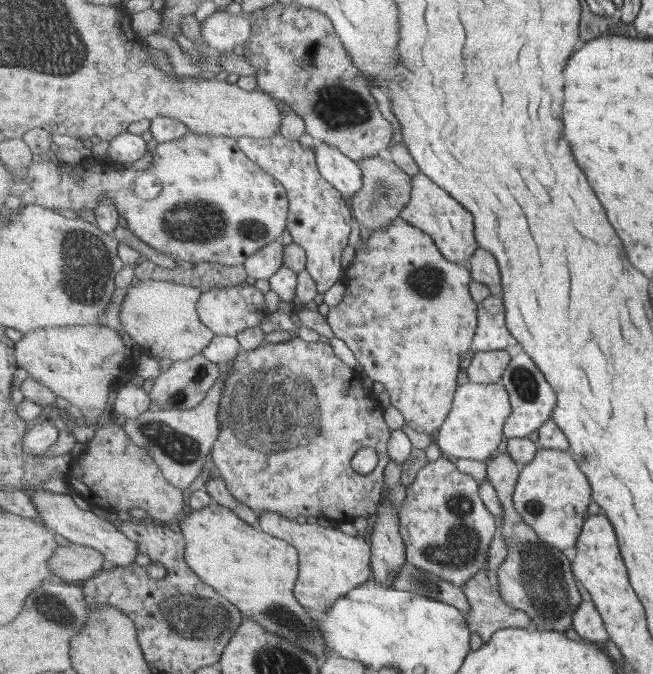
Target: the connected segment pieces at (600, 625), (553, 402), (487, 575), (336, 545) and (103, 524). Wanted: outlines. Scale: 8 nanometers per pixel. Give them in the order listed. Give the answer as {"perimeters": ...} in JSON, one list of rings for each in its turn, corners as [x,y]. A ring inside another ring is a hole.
{"perimeters":[[[[582,602],[573,614],[574,630],[588,642],[605,648],[609,632],[601,613],[593,602]]],[[[525,351],[511,359],[501,382],[508,390],[512,402],[512,415],[505,423],[504,436],[508,439],[527,439],[552,418],[553,410],[558,406],[556,390],[545,379],[532,356]]],[[[485,569],[473,575],[471,580],[465,583],[464,592],[469,598],[471,611],[467,614],[467,624],[471,632],[477,632],[484,643],[488,643],[493,635],[504,628],[528,628],[534,627],[534,622],[527,612],[523,612],[513,606],[509,606],[501,594],[501,582],[496,571]]],[[[264,512],[260,528],[271,536],[289,541],[300,552],[299,578],[295,583],[295,596],[309,609],[325,611],[341,597],[374,575],[372,570],[373,548],[361,535],[349,536],[337,527],[319,524],[299,524],[277,512]]],[[[40,489],[30,490],[30,493],[31,500],[44,519],[45,525],[53,532],[60,534],[71,543],[93,547],[103,552],[105,560],[111,562],[114,567],[131,566],[131,562],[135,562],[139,554],[139,546],[123,531],[117,530],[112,522],[99,518],[93,512],[81,510],[69,494],[57,494]]]]}

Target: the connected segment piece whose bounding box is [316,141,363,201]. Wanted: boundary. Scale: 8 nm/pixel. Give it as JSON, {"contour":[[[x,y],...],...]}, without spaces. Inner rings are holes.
{"contour":[[[318,141],[316,159],[321,175],[336,189],[340,189],[347,201],[363,188],[363,172],[361,172],[360,163],[351,160],[339,148]]]}

